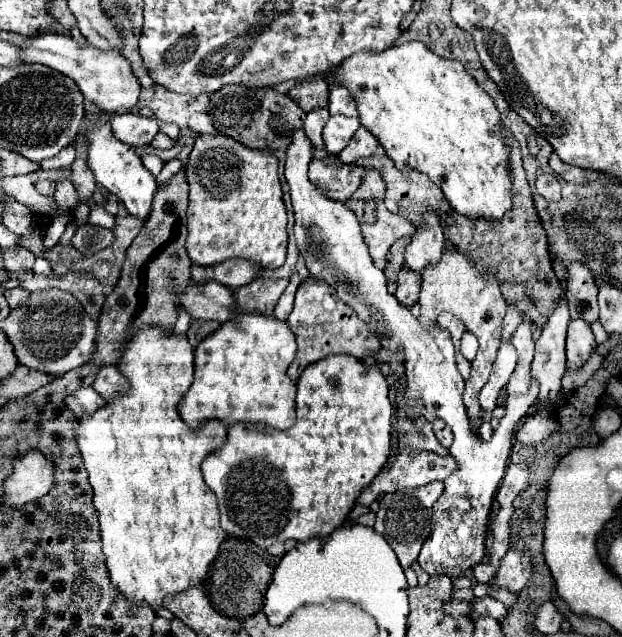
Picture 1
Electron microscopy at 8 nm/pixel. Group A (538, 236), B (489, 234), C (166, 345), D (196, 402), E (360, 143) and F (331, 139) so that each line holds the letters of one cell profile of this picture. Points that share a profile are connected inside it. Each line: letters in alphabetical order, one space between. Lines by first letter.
A B
C
D
E
F

